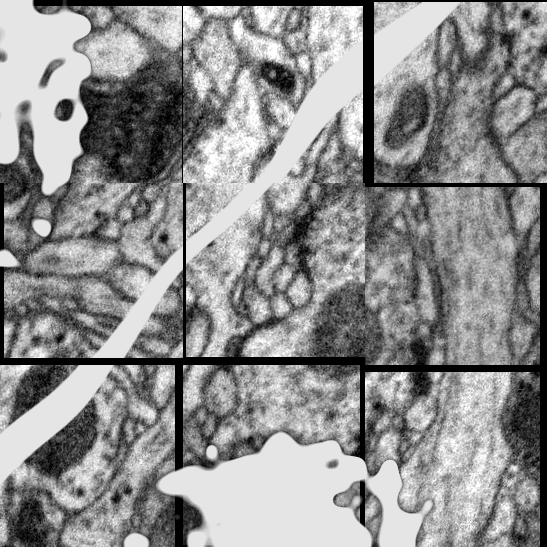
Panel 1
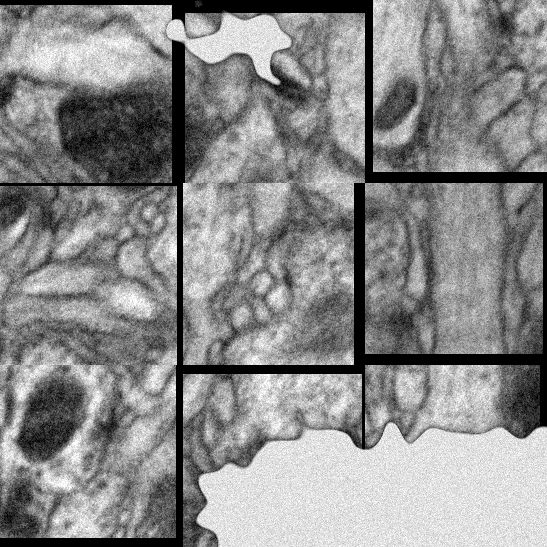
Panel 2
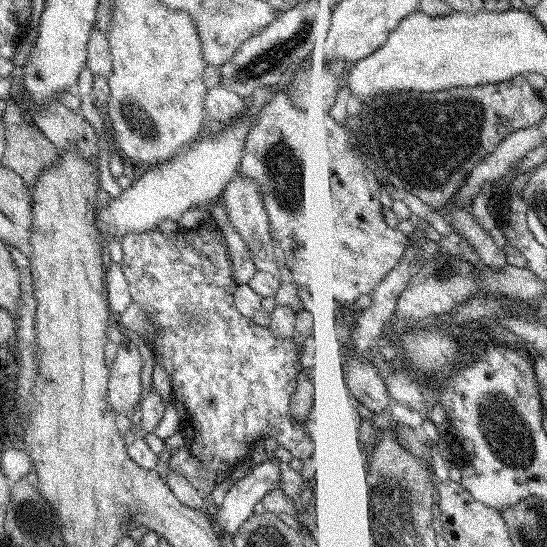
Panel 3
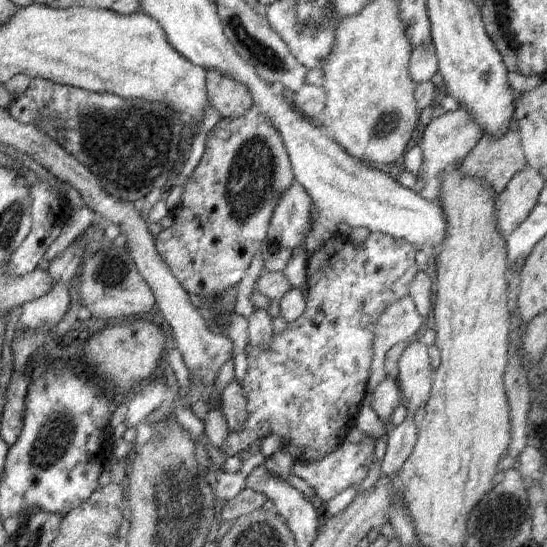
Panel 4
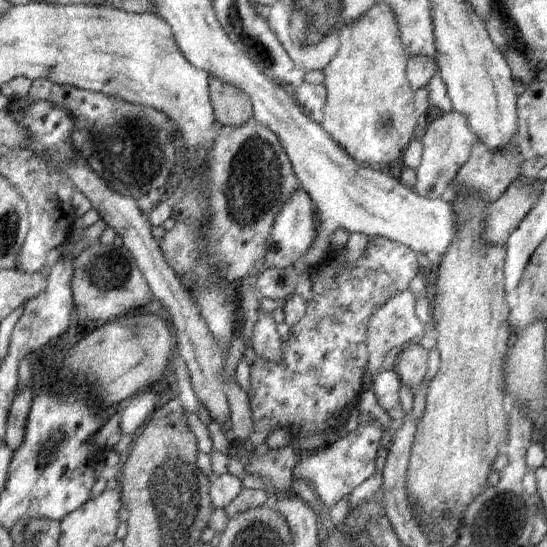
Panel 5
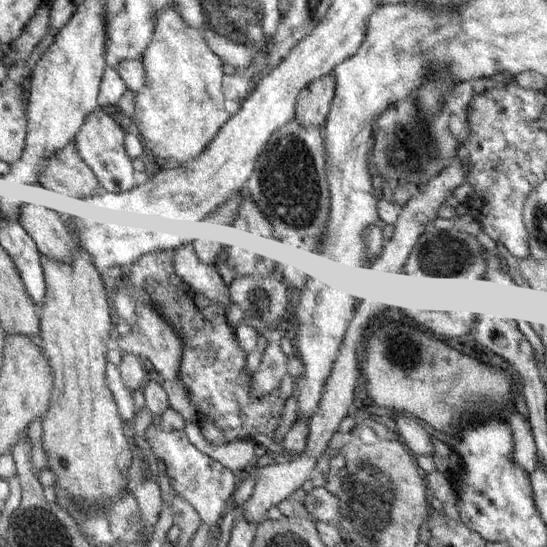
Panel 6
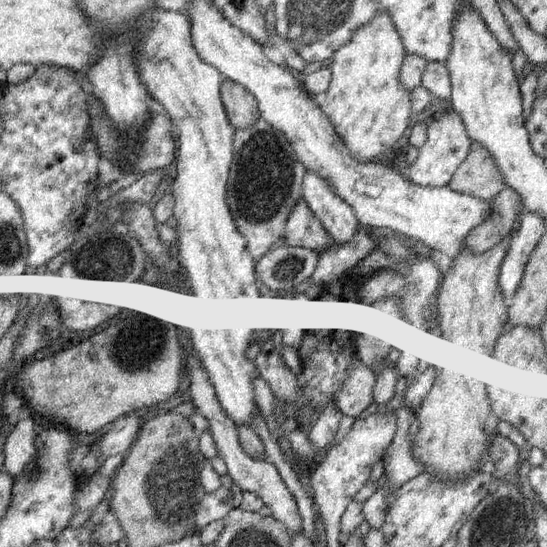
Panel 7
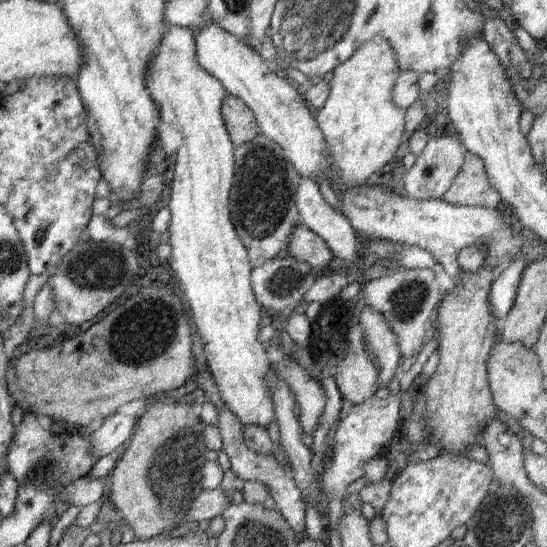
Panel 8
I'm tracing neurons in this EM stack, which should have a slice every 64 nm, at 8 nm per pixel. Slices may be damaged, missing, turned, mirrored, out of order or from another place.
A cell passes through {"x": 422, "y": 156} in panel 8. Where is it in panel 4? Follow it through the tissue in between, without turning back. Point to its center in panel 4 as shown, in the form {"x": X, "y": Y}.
{"x": 447, "y": 140}

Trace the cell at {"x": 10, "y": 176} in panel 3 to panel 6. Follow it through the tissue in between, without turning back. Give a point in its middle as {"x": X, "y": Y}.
{"x": 48, "y": 231}

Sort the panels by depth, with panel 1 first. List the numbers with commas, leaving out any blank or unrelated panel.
1, 2, 3, 4, 5, 6, 7, 8

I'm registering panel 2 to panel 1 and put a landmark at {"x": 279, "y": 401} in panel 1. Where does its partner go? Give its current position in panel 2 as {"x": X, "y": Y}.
{"x": 274, "y": 405}

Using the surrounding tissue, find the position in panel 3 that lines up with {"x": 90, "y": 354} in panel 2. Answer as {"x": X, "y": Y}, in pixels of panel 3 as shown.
{"x": 463, "y": 351}

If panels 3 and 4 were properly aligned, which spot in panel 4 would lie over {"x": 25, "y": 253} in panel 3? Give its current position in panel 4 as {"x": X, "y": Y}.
{"x": 513, "y": 253}

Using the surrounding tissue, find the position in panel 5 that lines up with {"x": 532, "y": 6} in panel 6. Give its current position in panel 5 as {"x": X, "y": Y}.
{"x": 15, "y": 12}

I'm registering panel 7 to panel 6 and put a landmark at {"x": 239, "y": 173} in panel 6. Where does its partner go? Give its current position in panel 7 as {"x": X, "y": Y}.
{"x": 310, "y": 162}

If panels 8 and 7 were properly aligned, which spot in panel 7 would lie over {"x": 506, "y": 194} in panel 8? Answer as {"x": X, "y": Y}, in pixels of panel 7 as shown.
{"x": 508, "y": 184}

